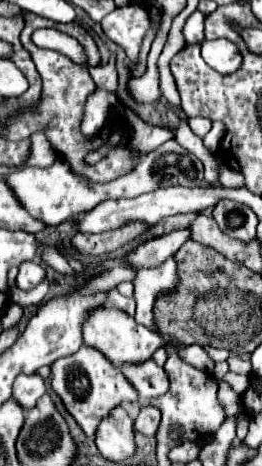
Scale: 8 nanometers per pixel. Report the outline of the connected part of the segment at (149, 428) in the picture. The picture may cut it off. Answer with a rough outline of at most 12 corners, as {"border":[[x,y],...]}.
{"border":[[142,408],[134,430],[154,436],[160,424],[156,408]]}

